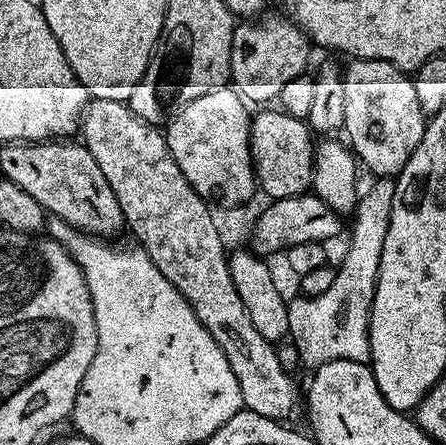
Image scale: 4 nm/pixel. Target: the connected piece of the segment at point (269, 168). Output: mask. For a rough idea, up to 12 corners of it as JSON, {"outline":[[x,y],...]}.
{"outline":[[264,108],[250,121],[256,185],[269,199],[309,193],[314,135]]}

